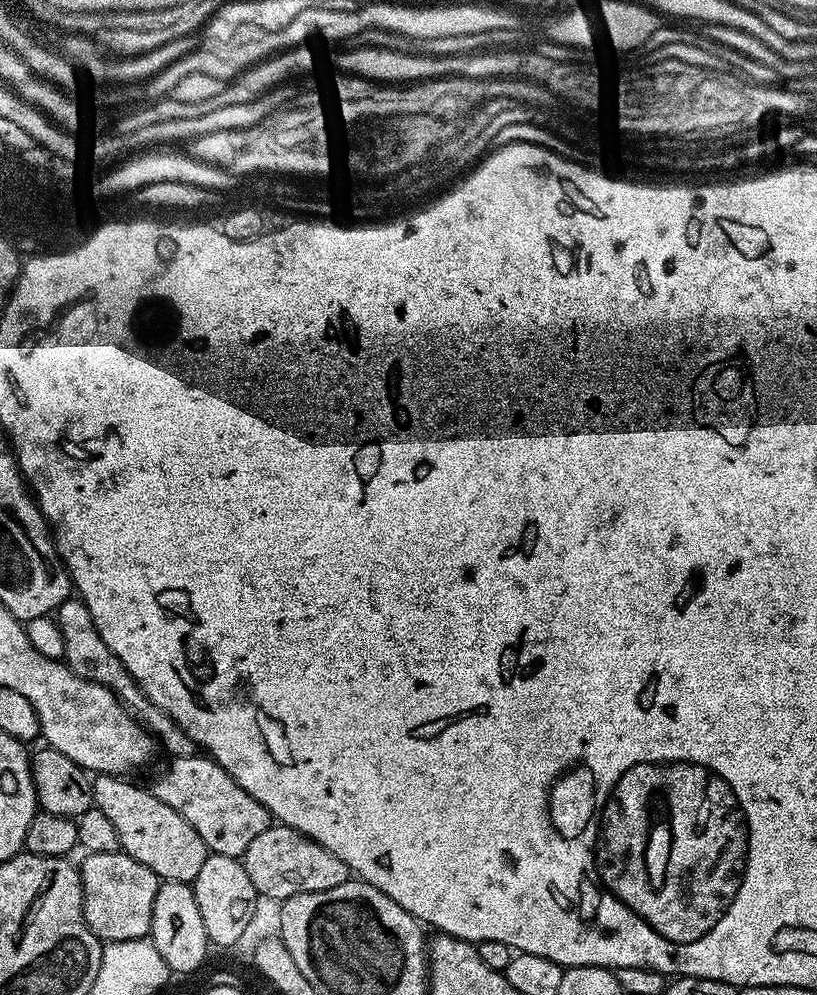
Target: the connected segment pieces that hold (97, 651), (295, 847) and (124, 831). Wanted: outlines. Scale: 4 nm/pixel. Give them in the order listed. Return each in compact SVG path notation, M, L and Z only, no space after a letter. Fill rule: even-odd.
M70 598L66 602L62 602L62 606L56 609L54 619L52 616L30 618L24 624L24 629L26 638L30 638L30 646L34 646L34 650L38 650L38 654L44 654L51 660L65 660L68 669L74 674L78 674L90 682L98 682L110 689L124 705L124 709L143 728L147 728L152 733L152 738L158 742L159 747L163 751L164 748L168 751L169 757L197 755L198 749L193 740L181 728L177 728L176 723L169 720L161 708L148 701L147 694L136 685L134 678L126 670L126 666L122 666L122 662L114 654L114 650L110 650L110 646L106 646L106 642L102 642L102 638L90 618L90 610L83 600Z
M279 822L262 830L262 834L246 846L242 863L250 882L254 882L257 897L264 899L265 896L275 902L289 900L298 894L334 890L334 886L342 886L350 878L346 862L342 862L338 854L330 854L326 846Z
M100 774L92 781L92 803L110 818L122 851L142 862L161 881L191 884L198 878L198 870L202 870L202 862L210 854L202 838L198 838L198 830L178 810L170 810L166 802L154 798L147 787L139 788L120 774Z

